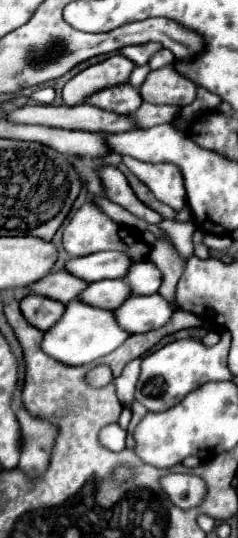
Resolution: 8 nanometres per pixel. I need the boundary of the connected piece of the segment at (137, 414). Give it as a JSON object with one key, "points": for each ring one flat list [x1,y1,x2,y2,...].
{"points":[[134,401,132,403,130,409,132,410,132,418,127,428,127,432,133,433,138,422,142,420,142,418,144,417,144,415,146,415,148,411,141,403,137,401]]}

